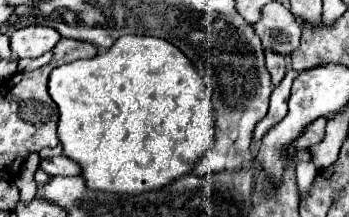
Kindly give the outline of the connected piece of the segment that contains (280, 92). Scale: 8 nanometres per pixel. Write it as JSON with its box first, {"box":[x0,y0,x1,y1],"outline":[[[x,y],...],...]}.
{"box":[254,70,302,140],"outline":[[[290,70],[290,72],[284,76],[284,80],[274,88],[274,92],[272,92],[272,96],[270,96],[270,110],[268,110],[268,114],[258,122],[258,126],[254,128],[254,138],[256,138],[256,140],[260,140],[274,124],[278,124],[278,122],[286,116],[286,112],[288,112],[290,88],[292,88],[292,82],[294,82],[294,78],[296,78],[298,74],[302,74],[302,72]]]}

